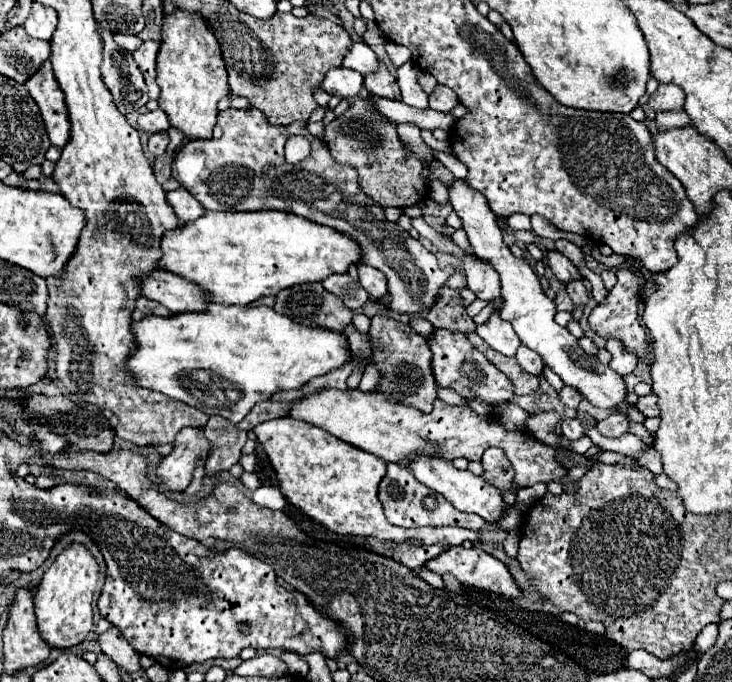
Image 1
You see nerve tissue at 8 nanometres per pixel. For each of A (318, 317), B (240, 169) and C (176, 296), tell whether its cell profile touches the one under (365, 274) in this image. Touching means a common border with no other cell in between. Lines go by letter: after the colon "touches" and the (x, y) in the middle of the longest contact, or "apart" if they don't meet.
A: apart
B: touches (380, 271)
C: apart

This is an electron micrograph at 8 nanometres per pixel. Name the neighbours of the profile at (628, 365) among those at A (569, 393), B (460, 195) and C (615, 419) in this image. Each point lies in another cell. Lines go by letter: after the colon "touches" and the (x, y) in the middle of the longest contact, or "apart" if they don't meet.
A: apart
B: touches (615, 371)
C: apart

